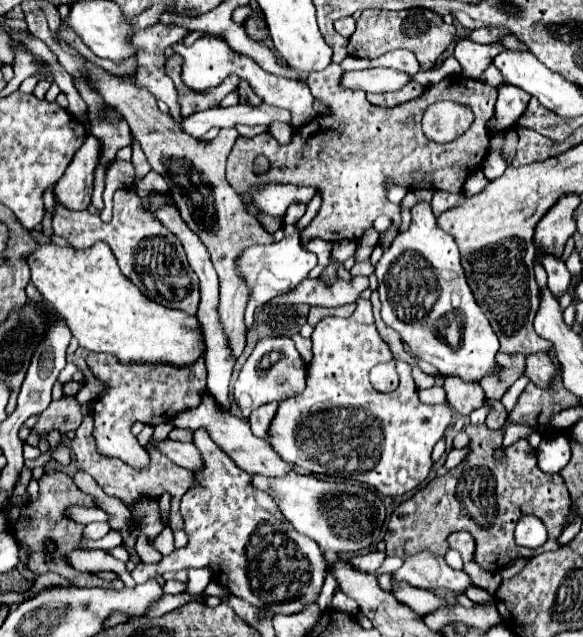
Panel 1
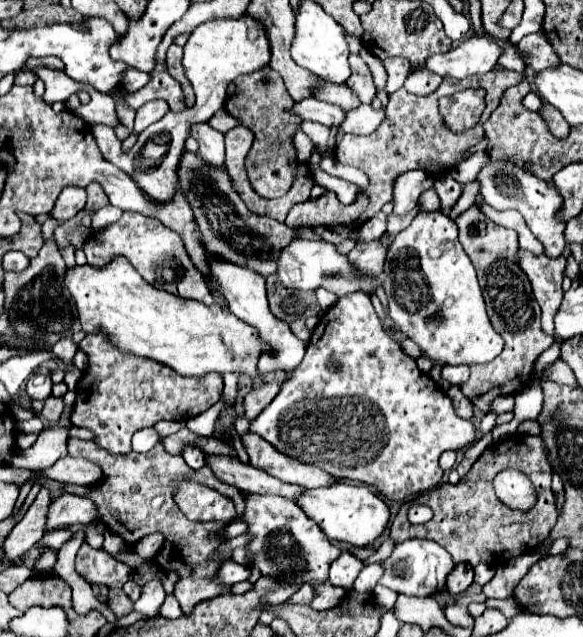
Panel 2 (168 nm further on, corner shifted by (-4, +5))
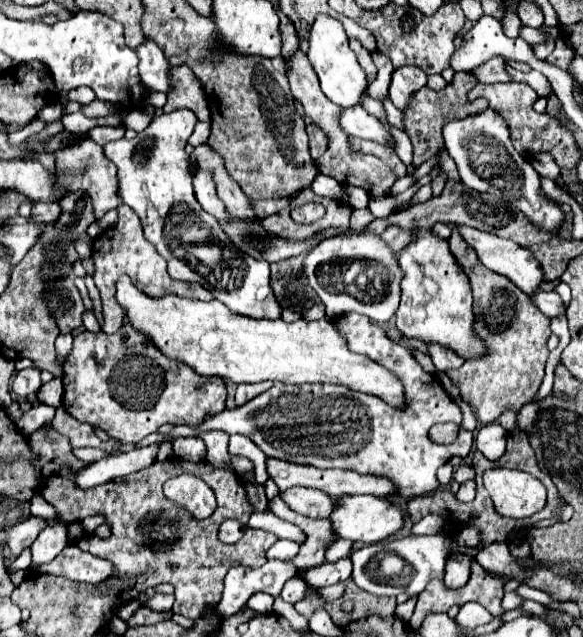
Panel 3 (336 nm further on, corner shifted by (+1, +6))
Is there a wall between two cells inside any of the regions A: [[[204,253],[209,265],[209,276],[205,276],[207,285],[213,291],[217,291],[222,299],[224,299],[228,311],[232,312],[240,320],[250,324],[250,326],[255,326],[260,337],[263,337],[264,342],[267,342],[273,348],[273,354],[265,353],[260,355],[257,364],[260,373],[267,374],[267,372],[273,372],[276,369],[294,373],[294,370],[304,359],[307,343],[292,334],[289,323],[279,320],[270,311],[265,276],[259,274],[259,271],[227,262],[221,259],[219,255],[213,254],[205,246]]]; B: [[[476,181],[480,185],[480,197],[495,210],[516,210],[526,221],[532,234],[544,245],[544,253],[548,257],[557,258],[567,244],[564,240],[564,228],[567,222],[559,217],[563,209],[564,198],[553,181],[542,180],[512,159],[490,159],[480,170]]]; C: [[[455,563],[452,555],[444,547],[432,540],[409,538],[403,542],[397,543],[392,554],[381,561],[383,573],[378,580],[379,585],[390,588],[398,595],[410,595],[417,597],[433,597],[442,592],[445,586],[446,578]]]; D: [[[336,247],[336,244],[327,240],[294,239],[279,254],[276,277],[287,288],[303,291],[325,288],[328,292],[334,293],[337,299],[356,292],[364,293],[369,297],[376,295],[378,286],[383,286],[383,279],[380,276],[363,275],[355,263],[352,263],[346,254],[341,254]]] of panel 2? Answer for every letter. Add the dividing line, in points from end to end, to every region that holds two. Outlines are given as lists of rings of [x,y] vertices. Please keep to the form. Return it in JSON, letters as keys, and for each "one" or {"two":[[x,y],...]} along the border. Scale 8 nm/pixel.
{"A":"one","B":"one","C":"one","D":"one"}

